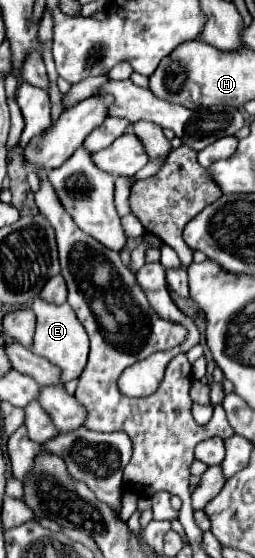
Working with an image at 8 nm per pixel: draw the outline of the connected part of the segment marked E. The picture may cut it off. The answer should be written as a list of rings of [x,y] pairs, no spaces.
[[[35,299],[33,311],[37,315],[37,329],[35,329],[31,351],[39,353],[41,357],[49,359],[53,365],[57,365],[61,369],[61,383],[67,383],[67,381],[79,377],[87,363],[89,337],[87,337],[83,325],[79,323],[79,319],[75,317],[75,311],[71,309],[71,305],[67,305],[67,303],[55,305],[55,303],[49,303],[43,299]]]

